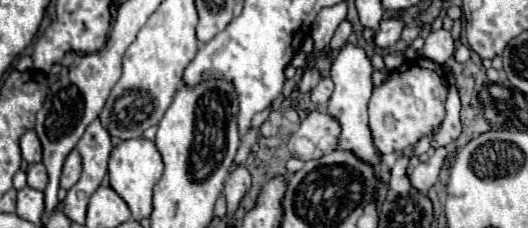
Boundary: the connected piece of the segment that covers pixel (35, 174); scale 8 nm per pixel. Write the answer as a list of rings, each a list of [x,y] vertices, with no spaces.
[[[42,162],[38,164],[30,164],[28,166],[28,186],[30,188],[36,188],[36,190],[44,190],[46,184],[48,184],[48,174],[46,174],[46,168]]]

